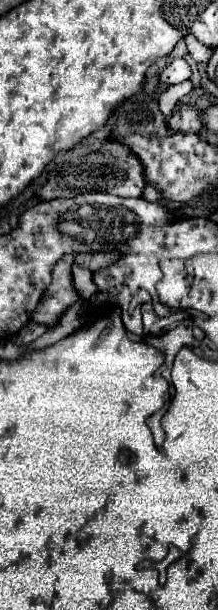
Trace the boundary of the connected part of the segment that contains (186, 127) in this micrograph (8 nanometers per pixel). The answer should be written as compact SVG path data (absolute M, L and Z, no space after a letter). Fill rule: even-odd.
M192 105L174 107L172 117L170 117L170 129L184 131L184 133L200 133L200 129L202 129L200 109L196 109Z

